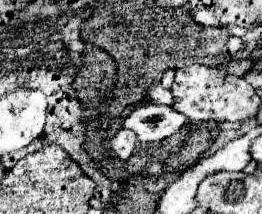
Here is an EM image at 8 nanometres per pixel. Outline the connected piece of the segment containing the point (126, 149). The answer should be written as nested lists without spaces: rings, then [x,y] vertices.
[[[122,129],[122,131],[112,139],[112,149],[114,149],[116,155],[118,155],[120,159],[124,159],[124,161],[130,159],[130,155],[132,155],[132,151],[134,151],[136,145],[138,145],[138,137],[136,137],[132,131],[126,131],[126,129]]]

